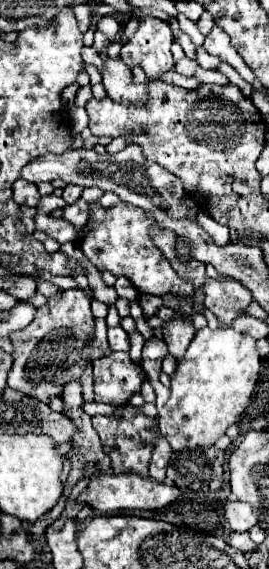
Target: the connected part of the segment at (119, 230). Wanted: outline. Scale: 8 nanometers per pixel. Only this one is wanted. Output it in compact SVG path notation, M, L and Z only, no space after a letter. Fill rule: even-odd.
M100 203L90 205L90 219L84 227L84 237L80 241L80 247L84 255L90 259L92 265L96 265L98 271L110 271L112 275L128 277L132 285L140 293L148 295L178 295L178 297L192 297L194 287L190 281L180 277L172 263L164 257L164 253L152 243L150 233L154 229L164 229L158 225L152 213L134 207L130 203L118 203L114 207L102 207Z

